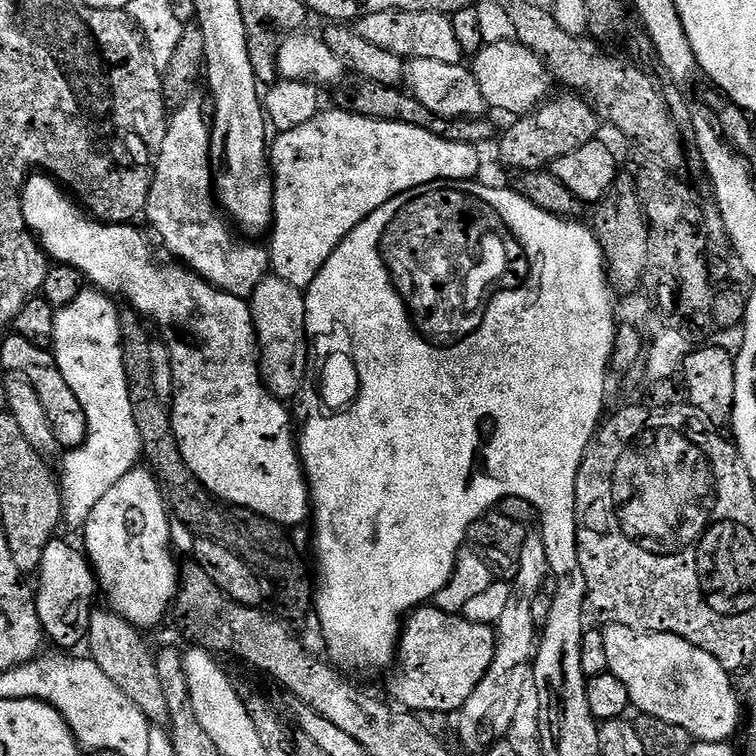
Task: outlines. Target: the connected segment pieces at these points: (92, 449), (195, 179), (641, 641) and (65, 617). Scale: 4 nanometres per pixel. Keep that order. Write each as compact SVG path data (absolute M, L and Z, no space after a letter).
M82 290L65 308L55 313L50 337L54 363L62 374L66 386L74 393L87 420L86 438L78 448L71 449L62 464L60 493L68 507L86 512L91 510L126 474L139 465L143 455L140 432L131 414L128 397L128 372L124 369L124 346L122 343L122 320L116 317L116 308L105 293L99 290Z
M185 99L179 105L180 108L172 116L168 124L168 133L164 136L164 145L158 148L158 163L154 168L152 189L148 191L148 203L146 205L146 217L152 223L154 231L160 235L164 248L172 256L177 256L183 267L193 271L205 284L212 285L222 292L229 292L231 296L248 298L256 289L265 283L264 275L269 275L270 261L267 247L260 244L247 244L244 240L235 240L228 236L229 225L220 224L216 216L211 216L208 211L214 208L214 200L208 197L208 188L204 180L213 179L214 168L208 165L208 147L214 144L210 135L210 124L204 121L204 108L196 100Z
M609 624L603 631L607 671L623 686L631 707L637 708L637 713L666 722L681 733L689 732L693 736L691 739L696 742L719 744L731 741L731 736L740 724L740 708L736 705L738 692L733 677L709 652L704 652L669 632L635 632L617 624Z
M53 538L46 546L46 550L42 554L42 562L38 569L38 577L40 576L40 589L34 592L36 602L36 616L40 620L40 627L43 635L48 636L54 643L60 644L67 636L83 637L86 632L86 612L84 616L84 596L88 595L93 584L94 578L90 573L90 565L79 551L75 552L66 541L61 538Z

